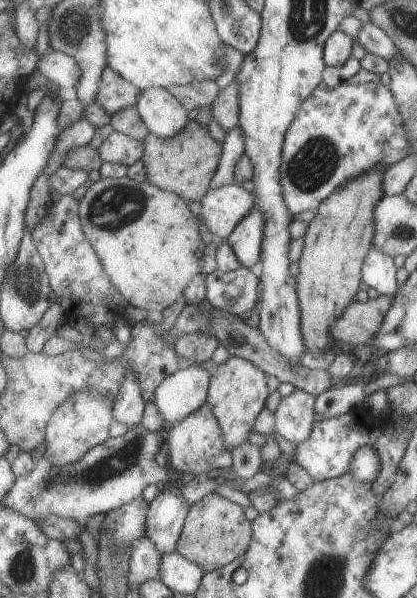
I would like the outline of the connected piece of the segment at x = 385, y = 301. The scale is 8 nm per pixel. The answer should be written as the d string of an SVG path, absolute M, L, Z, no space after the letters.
M378 295L364 303L353 301L343 310L342 316L331 324L332 338L347 346L369 344L381 327L384 315L392 304L392 297Z

